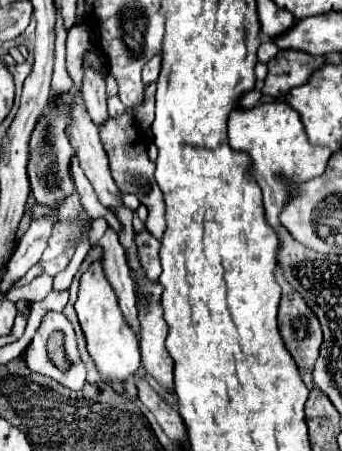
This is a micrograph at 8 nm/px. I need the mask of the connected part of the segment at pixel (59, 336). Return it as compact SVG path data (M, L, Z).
M53 333L47 343L49 359L61 370L67 370L69 364L63 349L63 333Z

